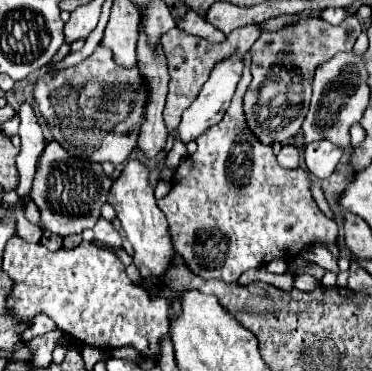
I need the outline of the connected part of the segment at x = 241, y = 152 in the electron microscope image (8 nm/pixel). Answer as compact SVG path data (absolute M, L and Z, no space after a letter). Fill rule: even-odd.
M251 51L245 55L243 75L237 83L237 91L233 95L231 107L227 109L225 117L207 129L197 139L197 153L187 157L175 171L171 191L167 197L157 201L159 209L165 213L169 221L169 231L173 239L175 251L181 255L183 263L203 279L221 279L225 283L233 283L239 279L241 273L255 267L265 267L275 257L279 259L293 259L303 249L311 245L323 245L331 251L333 257L341 255L341 247L337 245L339 229L333 219L327 219L313 195L311 195L311 177L307 169L283 169L277 165L271 145L259 143L251 131L247 131L247 121L243 115L243 95L251 83ZM205 231L209 243L199 239L199 233Z

